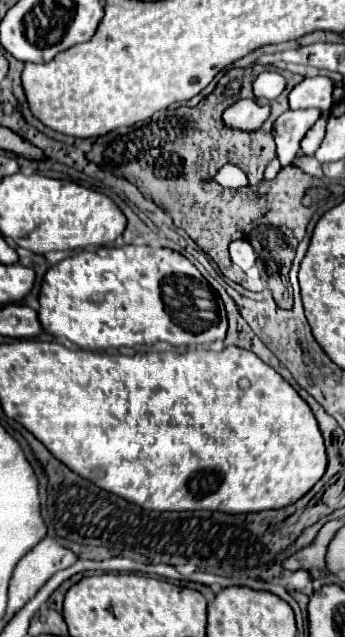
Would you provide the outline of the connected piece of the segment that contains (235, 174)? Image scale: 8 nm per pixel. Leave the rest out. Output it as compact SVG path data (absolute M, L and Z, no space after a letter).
M230 163L218 170L214 180L223 187L235 189L248 184L246 174L238 166Z

